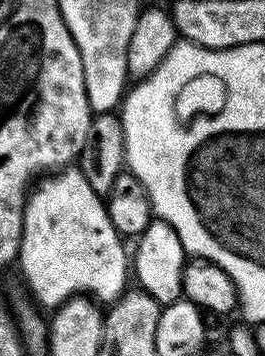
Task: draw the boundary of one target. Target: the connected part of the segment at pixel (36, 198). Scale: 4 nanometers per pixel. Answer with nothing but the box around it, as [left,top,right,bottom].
[16,165,128,309]

